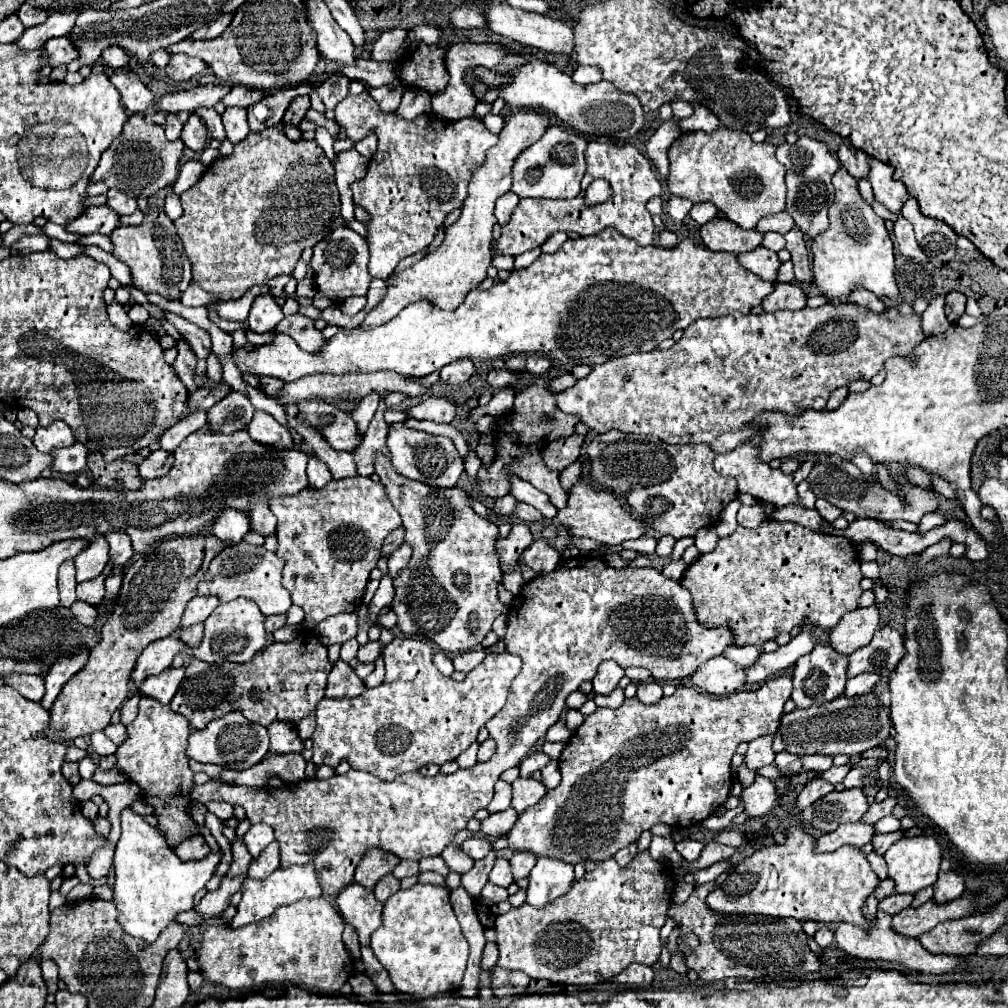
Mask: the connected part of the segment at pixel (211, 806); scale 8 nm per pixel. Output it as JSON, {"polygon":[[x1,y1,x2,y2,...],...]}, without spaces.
{"polygon":[[212,800,212,802,208,802,208,804,206,804,206,808,208,808,208,812,216,814,220,820,228,820,228,818,232,818,232,804]]}

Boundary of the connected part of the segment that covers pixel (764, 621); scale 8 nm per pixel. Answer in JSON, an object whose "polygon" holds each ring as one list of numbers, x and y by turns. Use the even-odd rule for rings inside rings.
{"polygon":[[768,520,756,530,738,526,730,536,720,538,712,552,700,554,698,560,686,568,680,584,692,592,698,620,704,628,730,626,738,646,762,648,766,640,774,640,778,634,790,632,806,620,818,628,832,630,846,612,858,606,864,592,860,580,860,560,848,538,812,532,796,522]]}

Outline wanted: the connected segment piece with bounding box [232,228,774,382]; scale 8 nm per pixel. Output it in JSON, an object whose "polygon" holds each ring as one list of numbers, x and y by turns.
{"polygon":[[604,228,602,232,578,240,566,240,554,254,540,254,528,268,512,270,506,282,494,284,490,290,472,290,466,300,452,312,438,310,426,302,406,306,390,322,376,328,338,328,338,334,318,354,304,352,290,336,276,334,272,344,256,346,252,352,232,352,240,372,274,376,284,382,294,382,310,374,360,374,392,370,406,376,428,376,434,370,458,358,508,358,514,354,544,354,560,364,604,364,632,352,654,350,662,340,670,338,676,330,688,328,698,318,710,318,730,312,748,314,758,306,764,296,774,290,774,284,756,278,750,270,740,266,736,254,712,252,698,246,694,240,684,238,676,248,640,246,616,232]]}

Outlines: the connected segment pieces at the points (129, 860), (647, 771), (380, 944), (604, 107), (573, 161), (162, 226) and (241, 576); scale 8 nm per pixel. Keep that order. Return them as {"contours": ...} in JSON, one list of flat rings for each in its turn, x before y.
{"contours":[[[126,806,120,814,122,836,114,854,114,902,118,908,118,922,130,936,140,936,146,942,154,942,158,934,176,920,178,912,190,910,194,894,204,888,218,866,222,852,210,852,204,860,182,862,156,828,152,828,140,814]],[[780,676,780,678,764,682,756,692,736,692,736,694,722,696,722,698,702,694,696,688,680,686,680,688,676,688,676,692,672,696,668,696,668,698,664,696,658,704,652,704,652,706,642,704,638,698,626,698,624,704,620,708,616,708,616,710,612,710,612,708,596,708,596,712,586,716,584,724,566,742,566,748,564,748,564,752,562,752,562,756,558,760,562,782,554,790,548,790,546,796,538,804,528,808,528,812,520,814,518,822,514,824,514,828,508,834,510,848,514,852,528,850,528,852,532,852,536,856,552,856,552,858,558,858,558,860,566,860,568,864,578,864,578,862,586,862,586,860,596,860,598,862,598,860,612,858,620,848,636,842,640,838,640,834,644,830,650,830,654,824,662,822,662,824,668,824,668,826,672,826,676,830,700,824,704,818,714,814,716,808,720,808,726,802,726,798,730,796,730,790,732,790,730,760,732,760,738,744,752,742,754,738,766,736,766,734,774,734,778,730,778,726,780,726,780,718,782,718,782,712,784,712,784,702,790,698,790,692,792,692,792,678,790,676]],[[414,884,408,890,394,892,386,904,382,914,382,926,372,934,370,948,378,962,388,970,394,988,402,994,410,994,416,998,430,998,444,992,454,992,462,984,462,976,468,960,468,942,462,934,460,922,448,900,448,890,432,884]],[[532,58,522,68,514,70,510,74,510,82,506,86,500,86,498,90,500,90,498,96,504,98,506,104,514,108,546,110,582,134,614,136,620,140,628,140,636,136,644,126,642,106,636,100,636,96,620,92,606,80,590,86,576,84,568,74,560,72,554,64,546,64,536,58]],[[550,126,548,132,526,148,514,162,512,192,532,198,574,198,580,192,580,182,586,170,584,150,588,140,564,126]],[[148,210,140,226,118,226,110,238,114,242,114,256,130,266,136,288,158,292,170,300,178,300,184,294,192,280,190,260,184,256,182,240,164,210]],[[242,540,234,546,228,546,226,550,220,552,220,556,212,560,206,574,206,582,200,582,198,586,198,594,218,596,220,602,230,602,244,596,248,600,254,600,264,616,286,614,288,608,292,606,292,600,282,586,282,568,284,560,278,558,274,552,268,552,264,546,246,544]]]}

